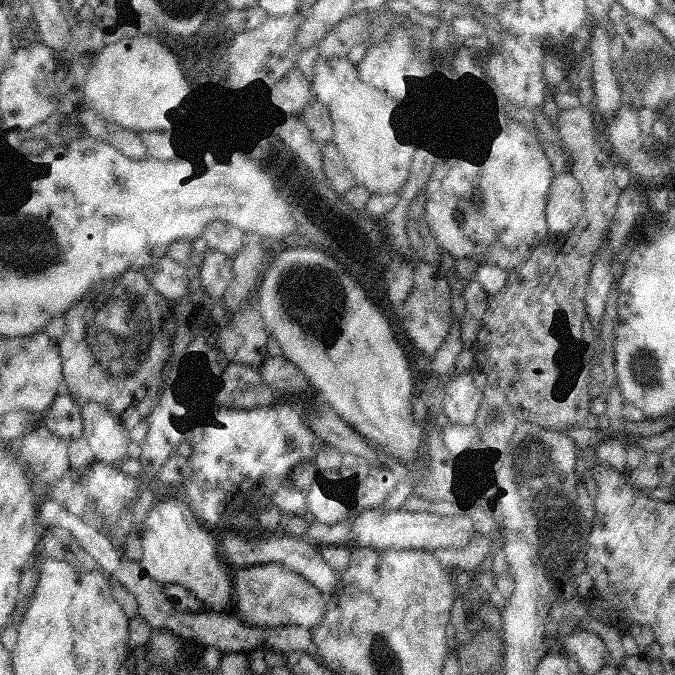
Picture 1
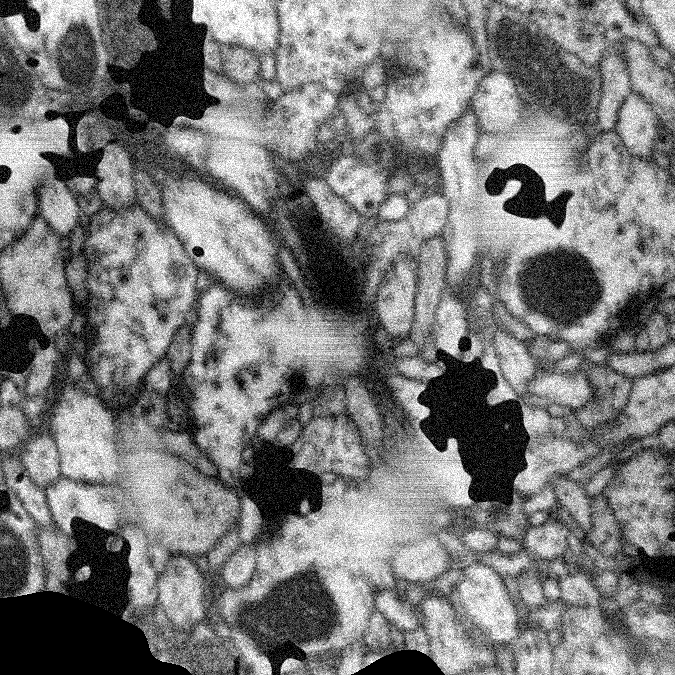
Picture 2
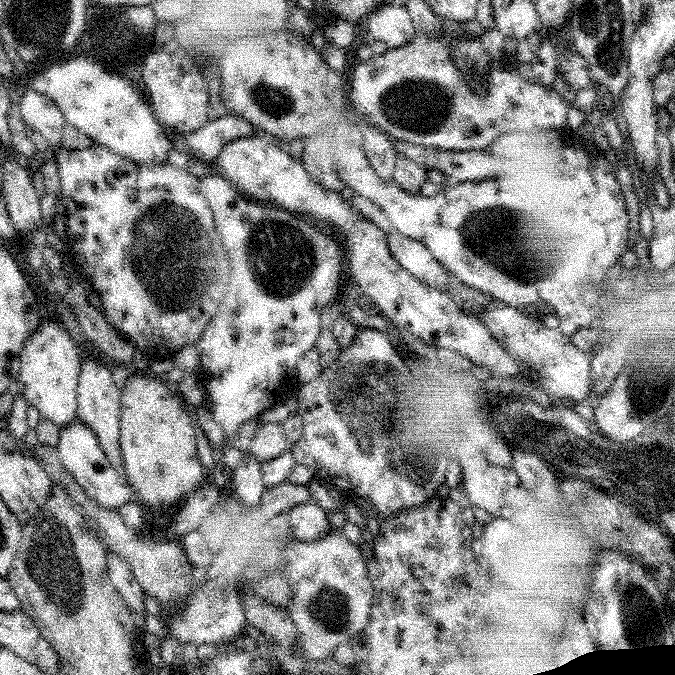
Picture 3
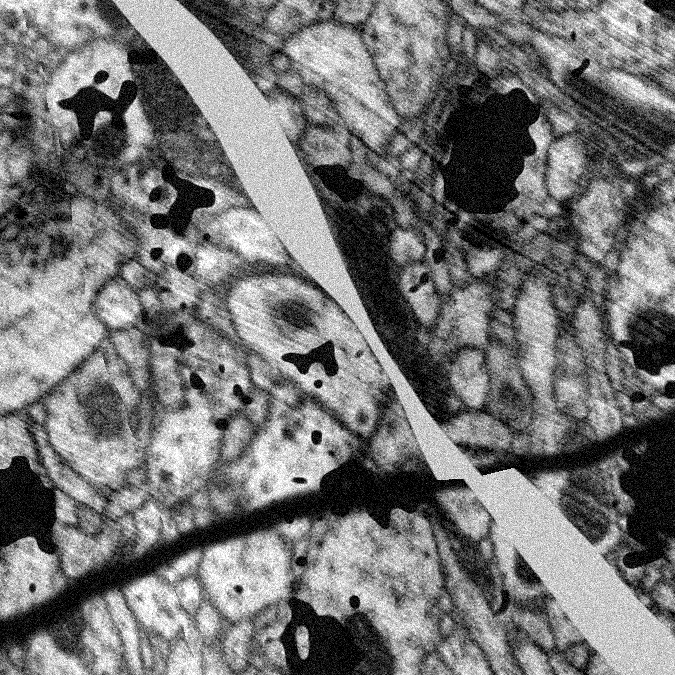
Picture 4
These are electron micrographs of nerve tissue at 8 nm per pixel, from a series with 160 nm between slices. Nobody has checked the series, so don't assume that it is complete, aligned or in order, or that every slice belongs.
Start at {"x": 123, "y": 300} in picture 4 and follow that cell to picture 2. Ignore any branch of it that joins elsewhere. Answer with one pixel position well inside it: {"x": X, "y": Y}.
{"x": 58, "y": 204}

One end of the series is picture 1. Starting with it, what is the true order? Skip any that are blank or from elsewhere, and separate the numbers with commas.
1, 4, 2, 3

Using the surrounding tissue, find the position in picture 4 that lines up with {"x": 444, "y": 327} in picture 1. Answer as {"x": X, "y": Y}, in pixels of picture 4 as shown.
{"x": 446, "y": 326}

